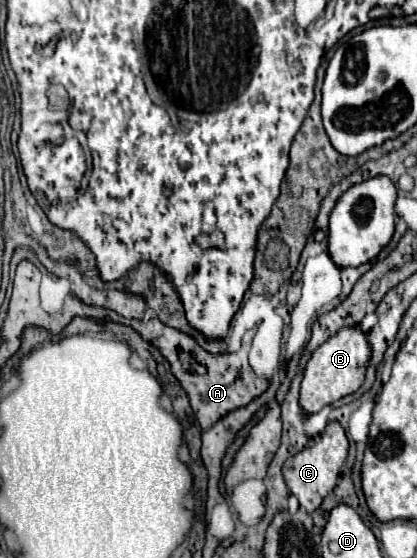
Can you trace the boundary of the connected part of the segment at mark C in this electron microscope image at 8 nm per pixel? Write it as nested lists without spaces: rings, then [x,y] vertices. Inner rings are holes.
[[[333,420],[325,426],[325,430],[315,436],[301,452],[297,452],[295,456],[291,456],[285,466],[283,466],[283,476],[285,476],[285,482],[287,482],[287,488],[291,494],[297,496],[299,504],[307,510],[307,512],[313,512],[321,506],[323,498],[337,486],[337,478],[339,478],[339,466],[345,462],[347,458],[347,448],[349,448],[349,442],[347,442],[347,436],[345,436],[345,430],[343,426]]]

